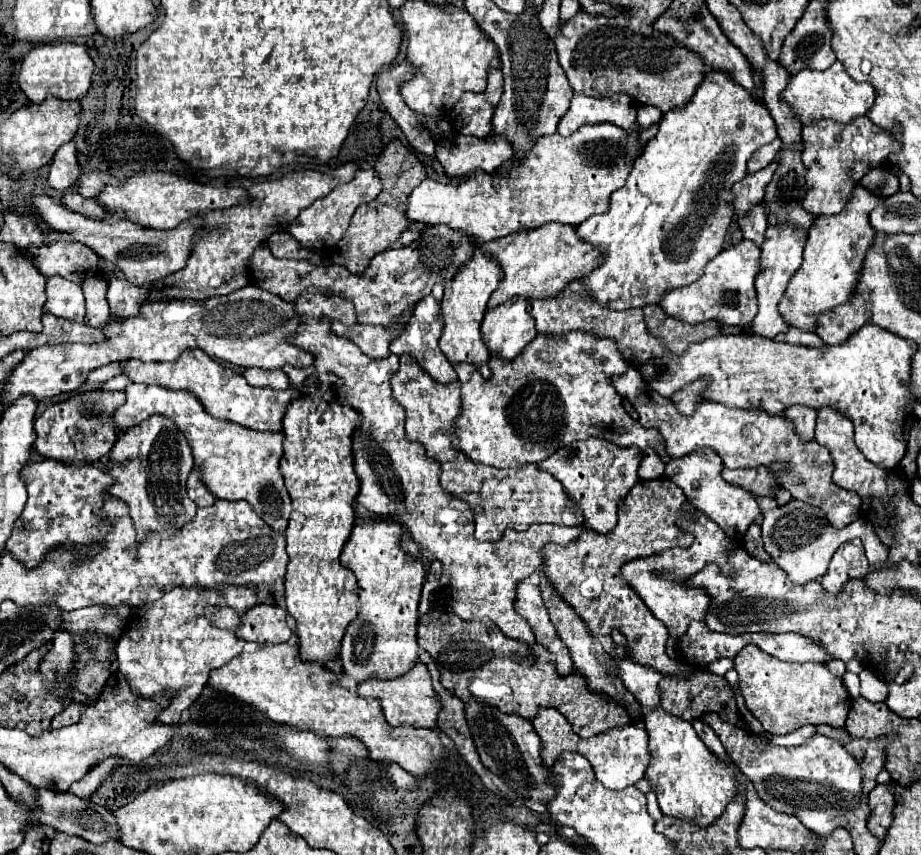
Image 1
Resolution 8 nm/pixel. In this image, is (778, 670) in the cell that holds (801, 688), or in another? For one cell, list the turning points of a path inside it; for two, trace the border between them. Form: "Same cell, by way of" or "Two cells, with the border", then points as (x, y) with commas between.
Same cell, by way of (785, 683)

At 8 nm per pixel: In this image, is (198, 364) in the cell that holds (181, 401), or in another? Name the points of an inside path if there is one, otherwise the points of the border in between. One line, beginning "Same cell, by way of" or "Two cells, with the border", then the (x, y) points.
Two cells, with the border (158, 386), (163, 386), (168, 390), (190, 392), (191, 395), (195, 396), (195, 399), (199, 400), (199, 403), (202, 403), (203, 409), (207, 412)

